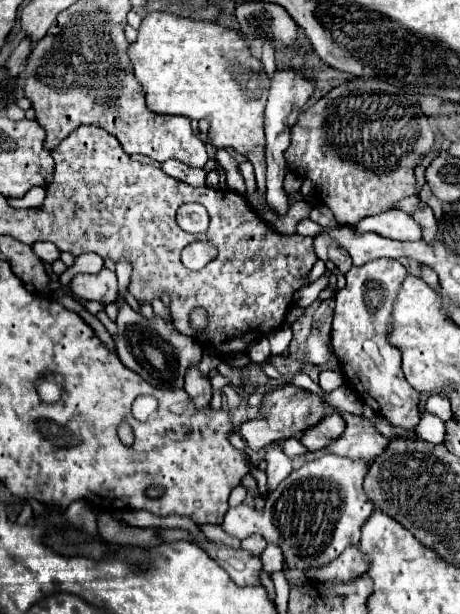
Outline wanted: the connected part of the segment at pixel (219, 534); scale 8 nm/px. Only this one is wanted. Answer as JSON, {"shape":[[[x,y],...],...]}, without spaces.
{"shape":[[[200,525],[200,531],[202,531],[202,533],[206,535],[206,539],[212,541],[212,543],[228,545],[228,547],[234,547],[234,549],[240,547],[240,539],[228,535],[220,525]]]}

